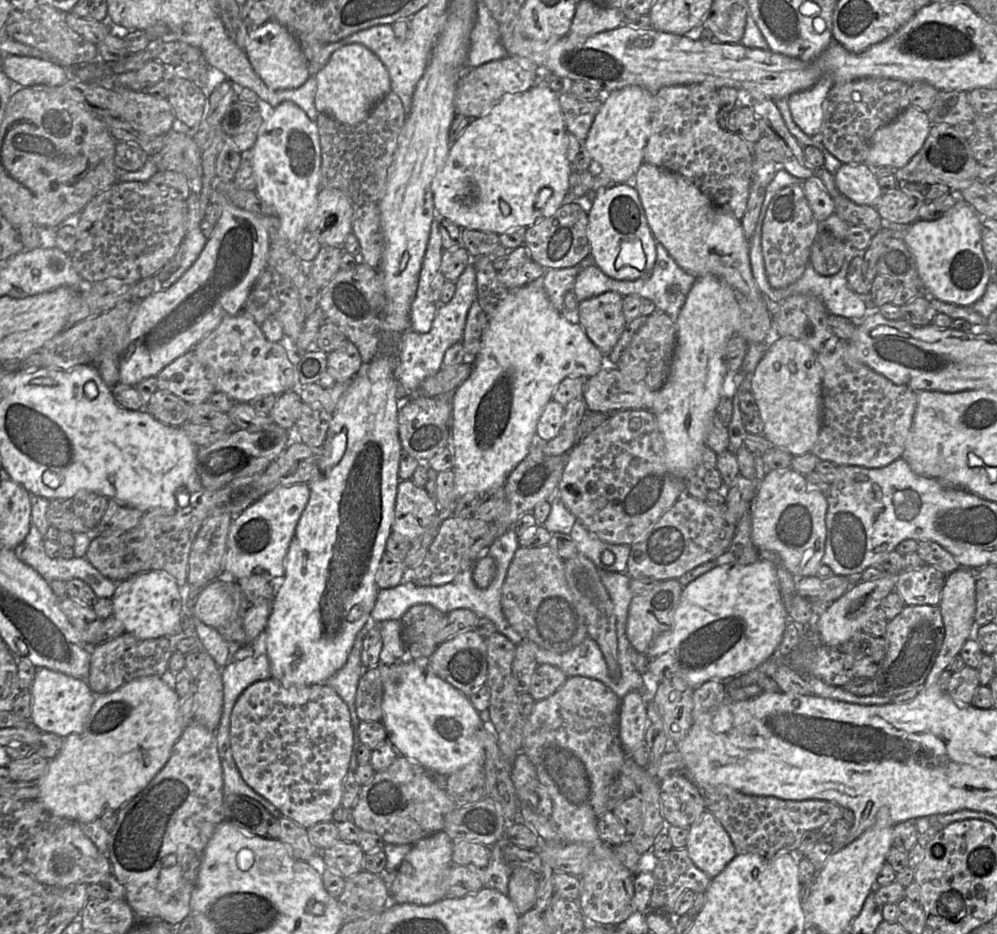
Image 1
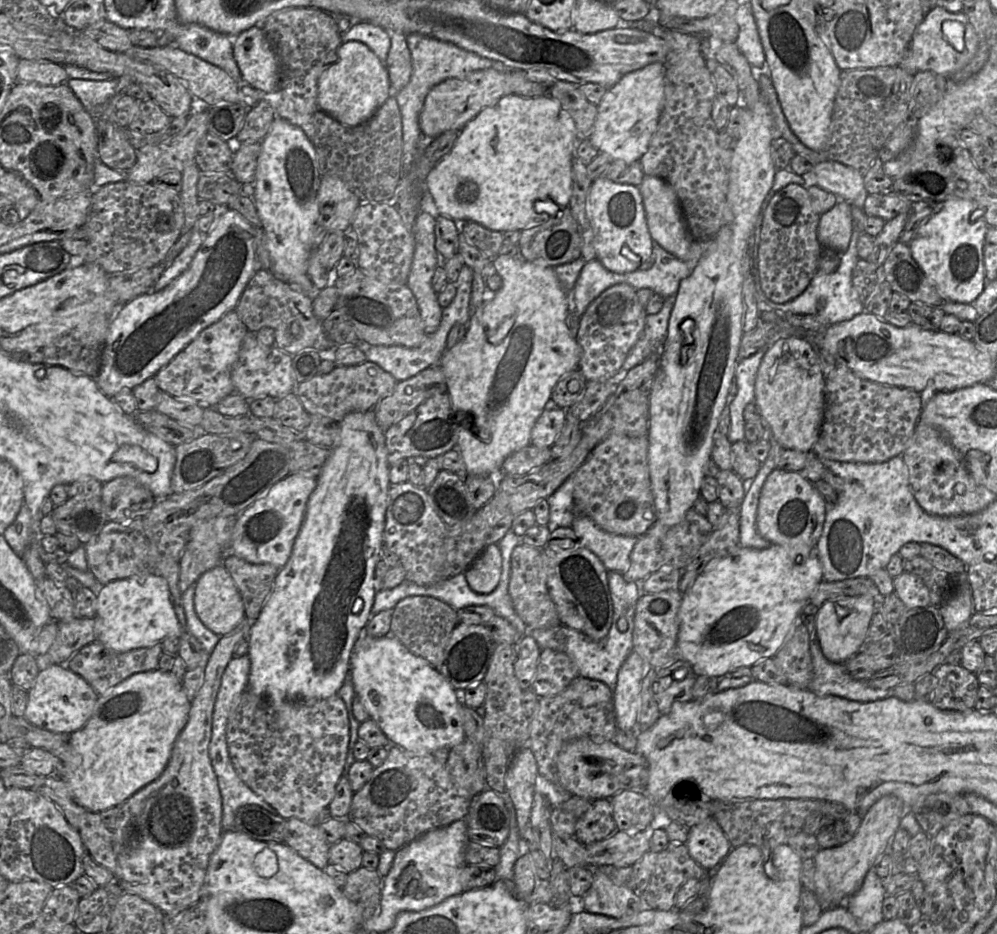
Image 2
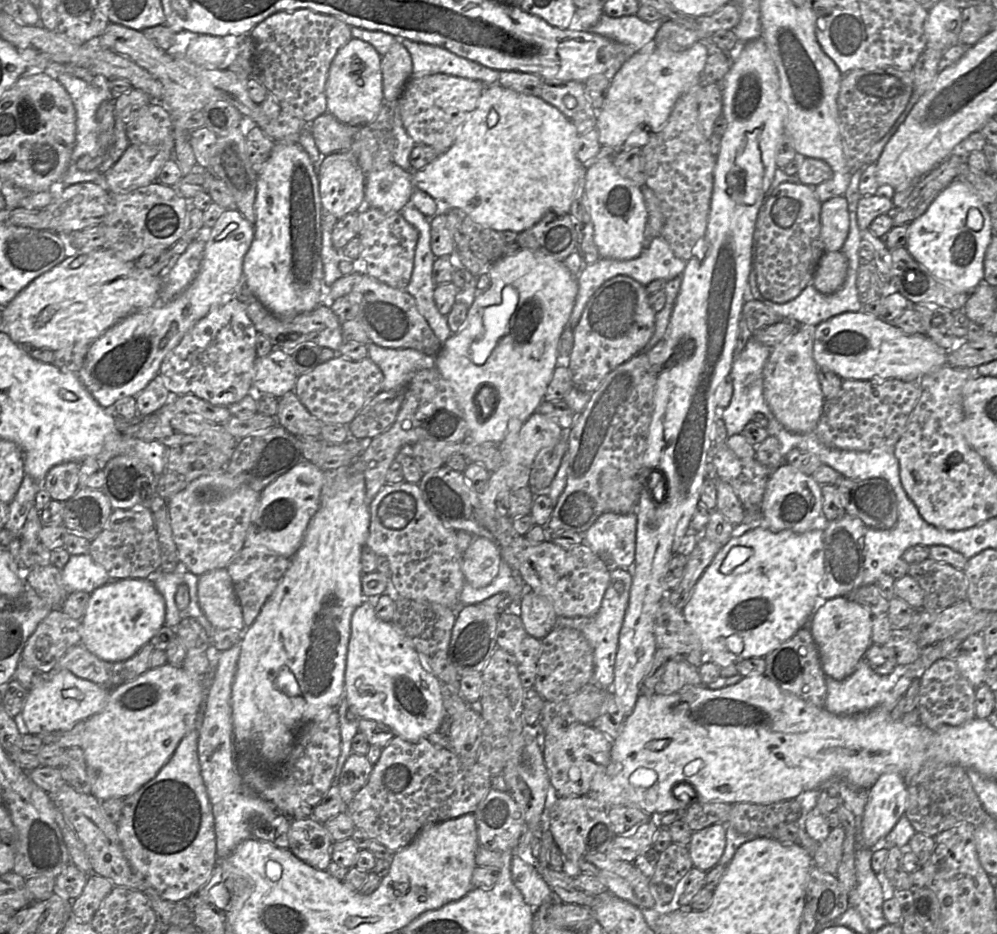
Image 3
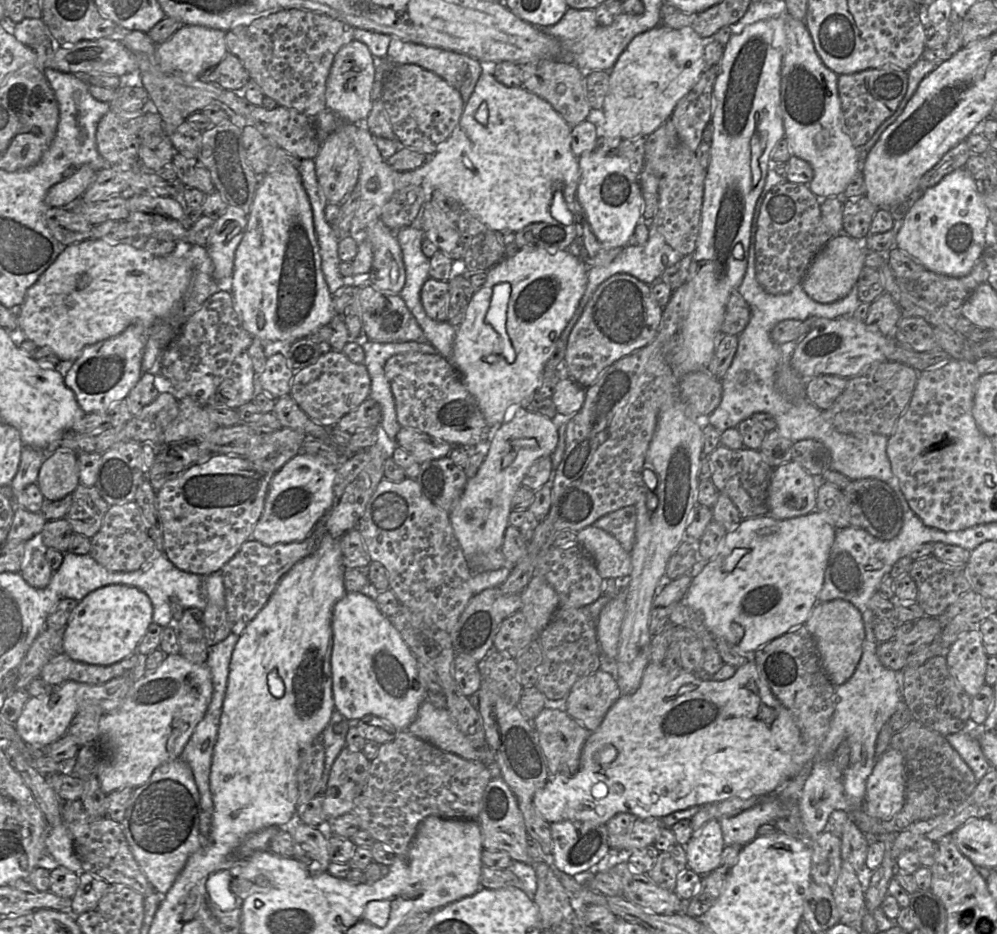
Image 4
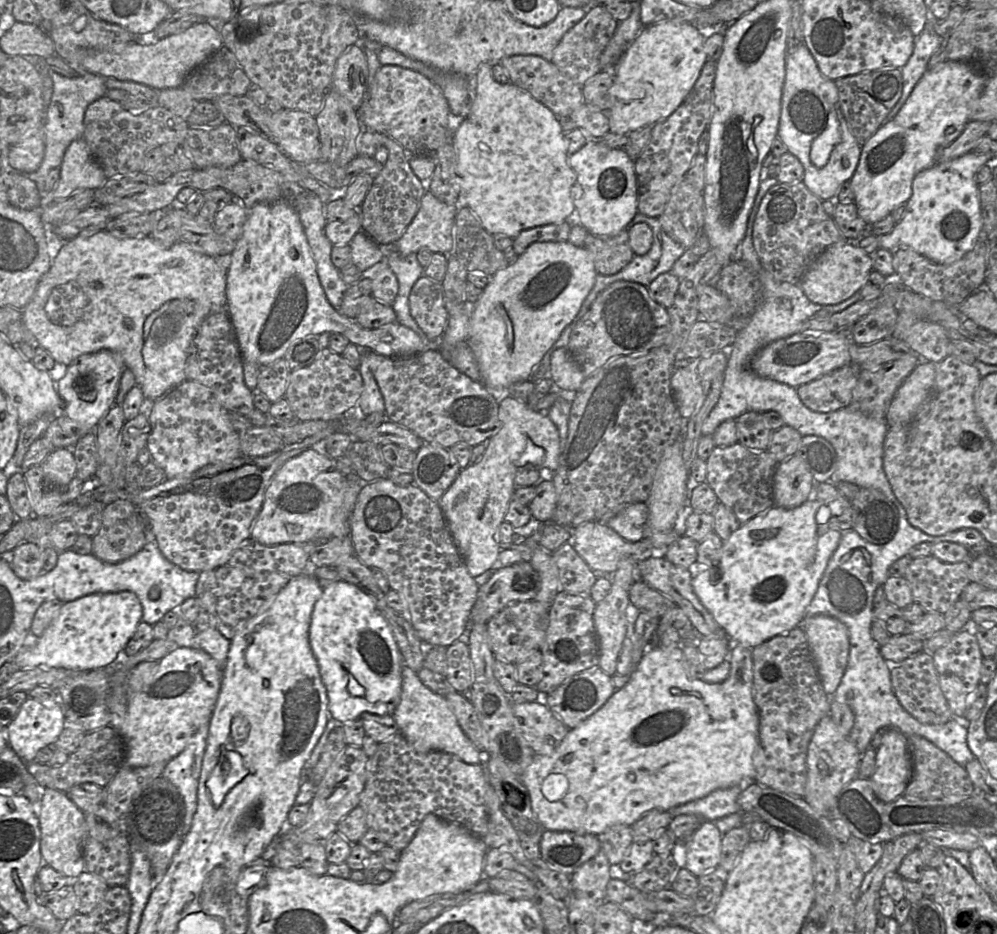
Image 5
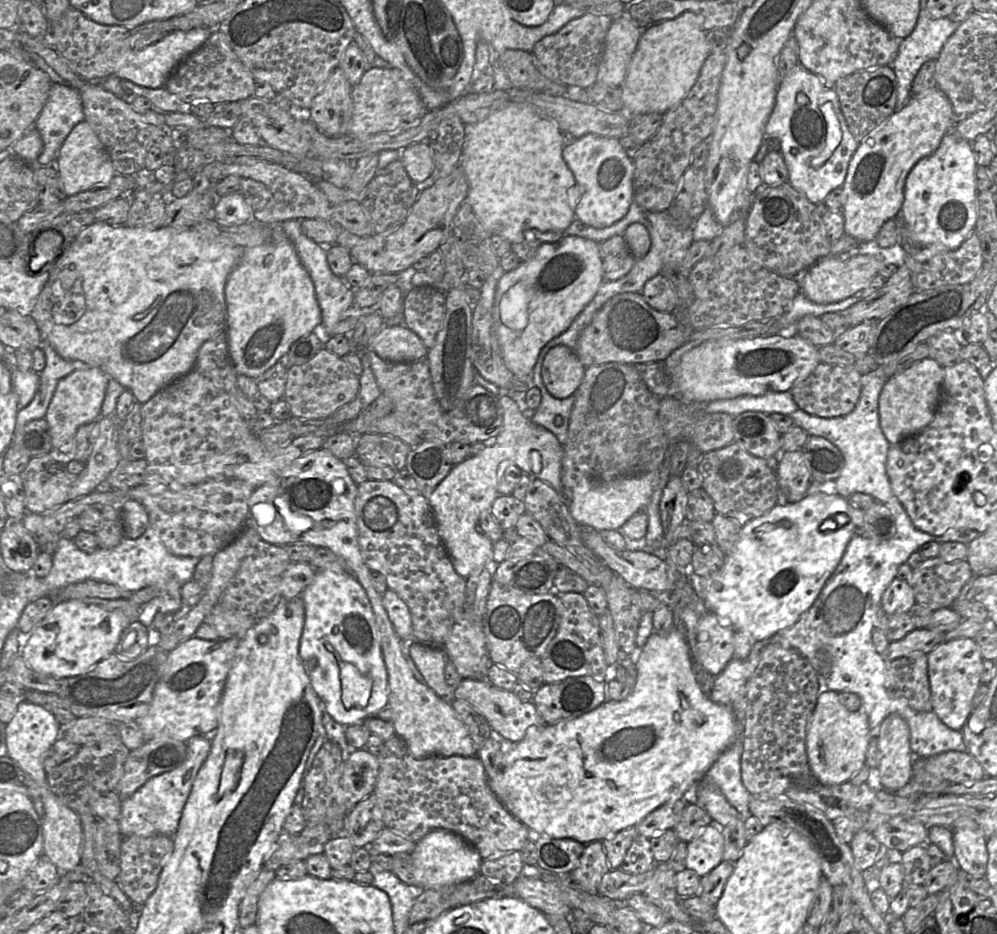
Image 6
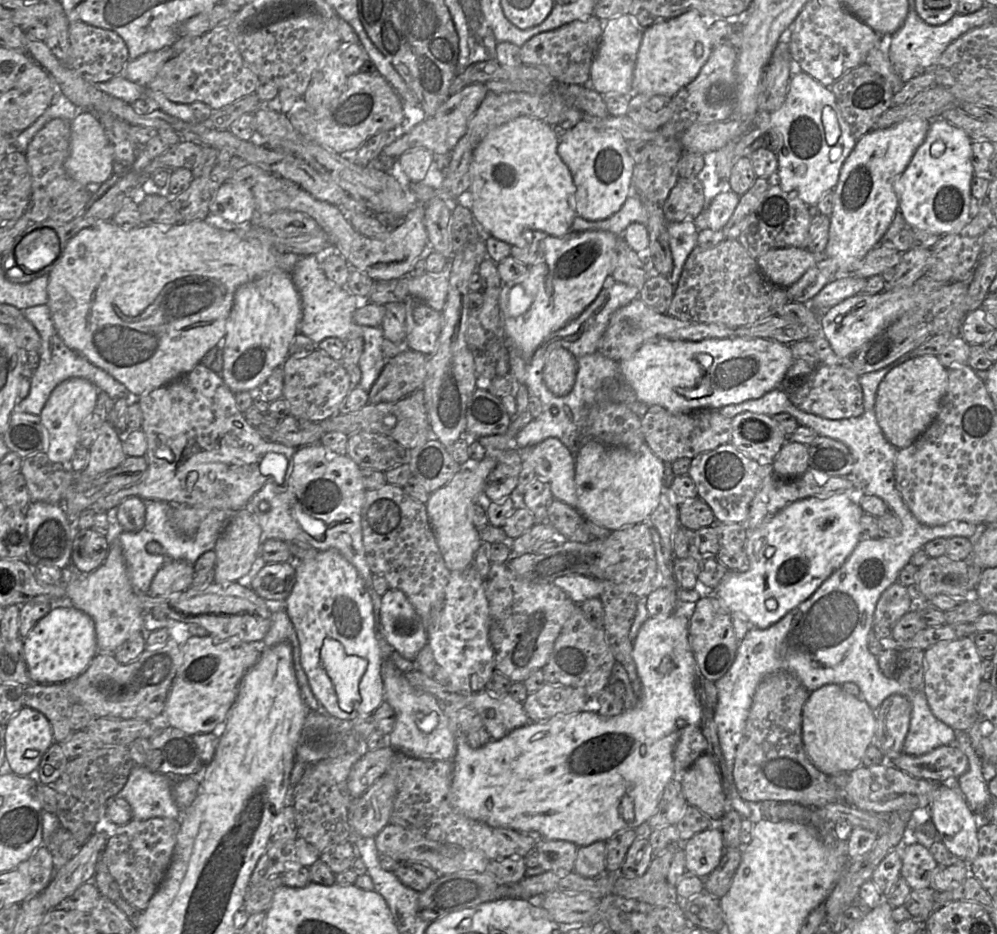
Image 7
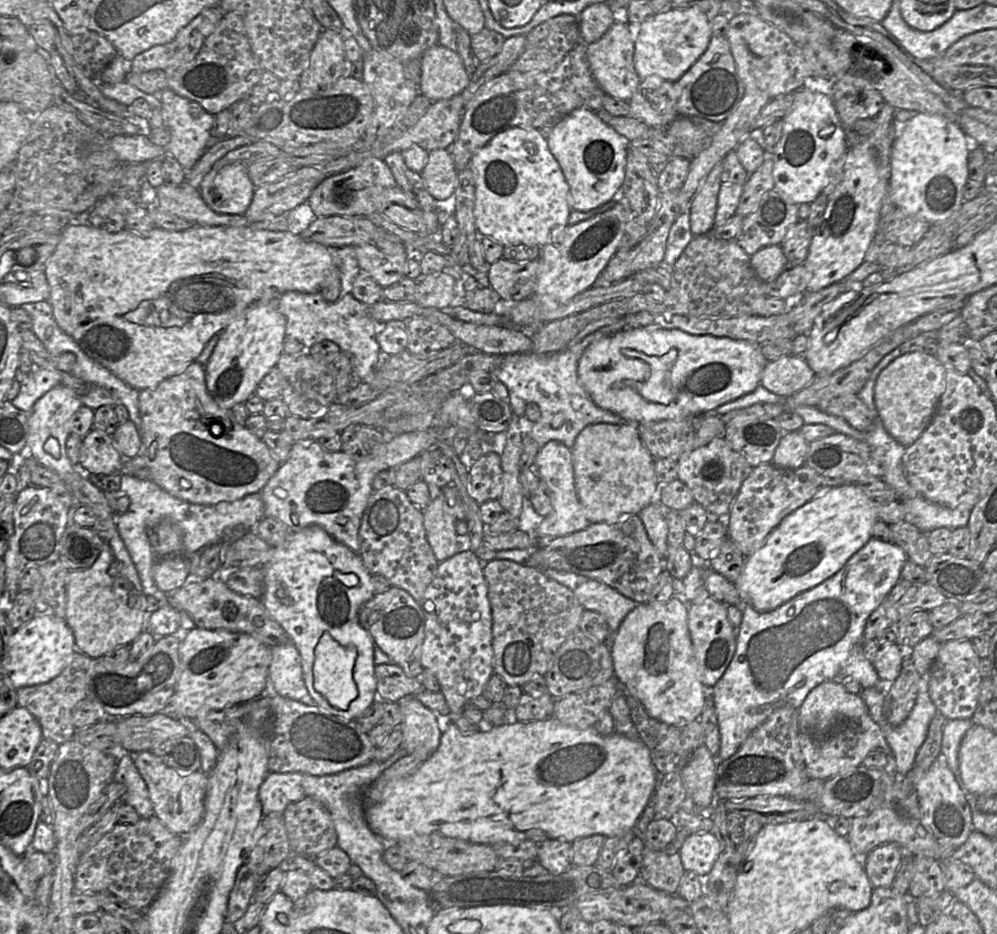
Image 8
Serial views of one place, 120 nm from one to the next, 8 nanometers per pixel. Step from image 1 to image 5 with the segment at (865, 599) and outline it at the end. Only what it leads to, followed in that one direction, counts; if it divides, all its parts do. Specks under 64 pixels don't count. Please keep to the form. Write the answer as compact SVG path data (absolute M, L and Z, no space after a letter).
M827 615L805 618L797 627L804 629L823 689L832 696L848 664L850 641L847 627Z

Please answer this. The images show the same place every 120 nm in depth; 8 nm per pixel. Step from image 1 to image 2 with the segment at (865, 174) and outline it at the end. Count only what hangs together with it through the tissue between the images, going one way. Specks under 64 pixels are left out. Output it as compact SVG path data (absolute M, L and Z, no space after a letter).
M825 160L813 166L815 185L835 194L840 200L863 207L868 193L864 175L838 161Z

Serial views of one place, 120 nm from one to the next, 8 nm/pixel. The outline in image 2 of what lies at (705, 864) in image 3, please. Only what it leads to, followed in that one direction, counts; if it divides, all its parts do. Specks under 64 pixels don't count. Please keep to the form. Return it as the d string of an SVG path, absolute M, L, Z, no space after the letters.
M713 817L689 828L685 844L691 858L709 874L717 869L732 849L728 838Z

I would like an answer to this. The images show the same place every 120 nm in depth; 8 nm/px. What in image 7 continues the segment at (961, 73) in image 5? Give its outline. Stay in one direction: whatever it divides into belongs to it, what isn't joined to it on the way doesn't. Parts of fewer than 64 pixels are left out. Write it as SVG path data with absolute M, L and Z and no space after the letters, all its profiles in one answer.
M912 116L888 128L873 129L856 141L844 161L833 189L829 239L824 250L824 255L837 264L835 280L853 274L866 254L880 243L899 209L894 183L924 141L930 121Z

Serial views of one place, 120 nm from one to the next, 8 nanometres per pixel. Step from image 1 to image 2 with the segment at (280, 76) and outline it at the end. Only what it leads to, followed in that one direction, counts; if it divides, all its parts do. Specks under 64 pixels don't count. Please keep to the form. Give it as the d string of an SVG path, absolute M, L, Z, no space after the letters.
M253 26L232 39L234 58L242 79L255 89L277 92L279 61L262 27Z

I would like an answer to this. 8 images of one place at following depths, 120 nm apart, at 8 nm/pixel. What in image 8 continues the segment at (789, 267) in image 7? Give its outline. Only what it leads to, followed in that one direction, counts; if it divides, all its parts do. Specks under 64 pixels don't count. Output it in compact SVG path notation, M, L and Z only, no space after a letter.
M769 245L751 256L751 266L760 280L771 282L788 268L788 262L780 245Z

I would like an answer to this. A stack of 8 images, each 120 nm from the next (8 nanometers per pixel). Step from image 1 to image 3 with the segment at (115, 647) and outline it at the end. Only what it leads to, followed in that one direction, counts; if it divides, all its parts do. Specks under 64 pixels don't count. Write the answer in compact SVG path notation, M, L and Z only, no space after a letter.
M151 643L143 645L132 657L107 662L87 650L82 644L70 648L56 665L57 670L68 670L79 678L92 681L112 691L150 669L150 655L154 650Z

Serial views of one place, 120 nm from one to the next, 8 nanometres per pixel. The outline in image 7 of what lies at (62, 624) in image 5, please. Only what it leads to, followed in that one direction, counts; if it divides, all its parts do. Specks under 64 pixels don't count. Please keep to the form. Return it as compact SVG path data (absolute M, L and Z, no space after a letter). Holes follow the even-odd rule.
M170 560L158 570L148 593L160 596L183 592L192 585L194 574L194 565L183 560ZM53 607L23 639L23 654L33 683L55 684L79 676L99 653L94 621L75 607Z

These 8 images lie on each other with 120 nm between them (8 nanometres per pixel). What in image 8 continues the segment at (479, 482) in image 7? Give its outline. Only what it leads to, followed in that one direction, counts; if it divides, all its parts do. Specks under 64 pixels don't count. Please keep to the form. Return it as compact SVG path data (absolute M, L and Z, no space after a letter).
M435 495L428 506L423 510L423 521L426 538L431 546L431 549L439 562L442 562L455 554L470 549L470 537L467 534L459 535L455 530L456 519L451 514L444 496Z

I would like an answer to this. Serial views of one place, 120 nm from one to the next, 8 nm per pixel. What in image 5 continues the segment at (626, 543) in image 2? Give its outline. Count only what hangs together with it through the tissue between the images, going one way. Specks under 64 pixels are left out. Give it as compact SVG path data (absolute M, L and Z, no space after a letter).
M634 502L611 516L606 525L623 539L635 543L646 536L647 520L648 508L645 502Z

